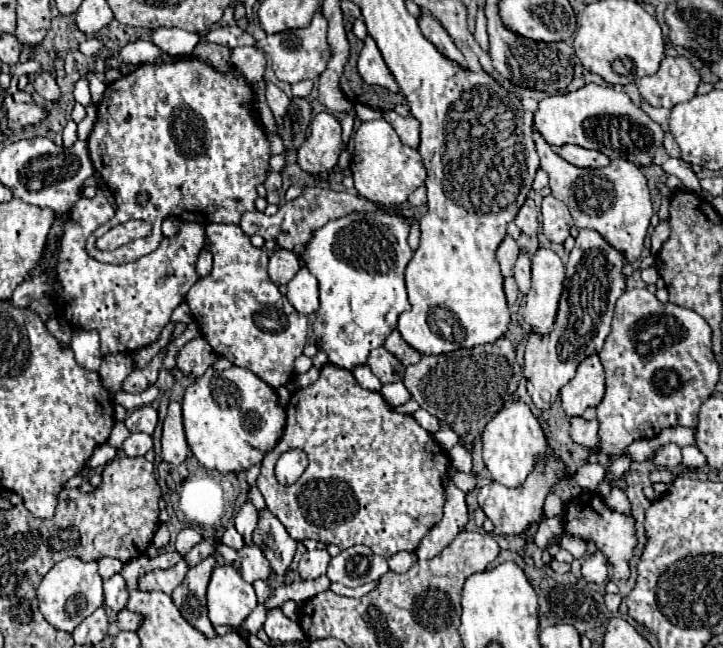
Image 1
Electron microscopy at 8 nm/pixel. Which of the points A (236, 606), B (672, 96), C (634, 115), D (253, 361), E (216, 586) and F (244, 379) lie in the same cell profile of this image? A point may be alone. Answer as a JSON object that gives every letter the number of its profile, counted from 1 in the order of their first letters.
{"A":1,"B":2,"C":3,"D":4,"E":1,"F":5}

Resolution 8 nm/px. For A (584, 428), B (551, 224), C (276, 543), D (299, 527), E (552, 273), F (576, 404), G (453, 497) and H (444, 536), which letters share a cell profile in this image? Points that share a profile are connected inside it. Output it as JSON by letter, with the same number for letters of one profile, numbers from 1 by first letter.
{"A":1,"B":2,"C":3,"D":4,"E":5,"F":6,"G":7,"H":7}

